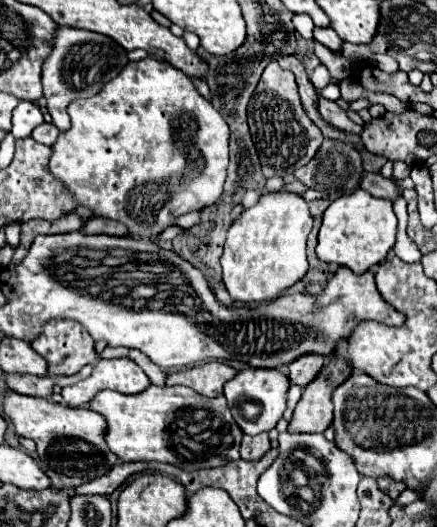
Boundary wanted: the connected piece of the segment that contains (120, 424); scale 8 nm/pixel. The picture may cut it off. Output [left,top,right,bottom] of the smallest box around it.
[88,386,242,470]

